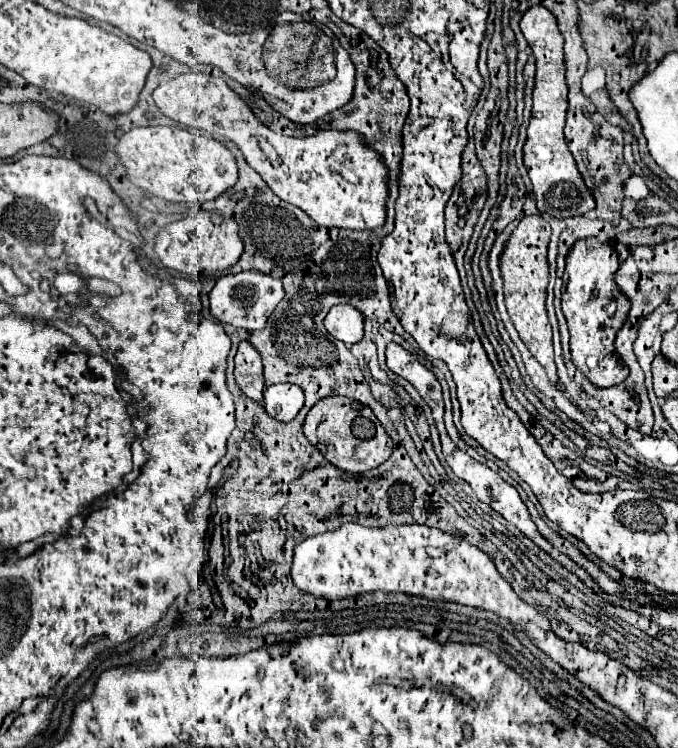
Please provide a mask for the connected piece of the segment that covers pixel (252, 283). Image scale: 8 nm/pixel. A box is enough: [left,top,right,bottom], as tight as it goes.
[210,270,284,332]

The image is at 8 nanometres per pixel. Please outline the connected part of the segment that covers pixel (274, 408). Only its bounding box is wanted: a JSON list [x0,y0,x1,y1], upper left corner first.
[264,384,304,422]

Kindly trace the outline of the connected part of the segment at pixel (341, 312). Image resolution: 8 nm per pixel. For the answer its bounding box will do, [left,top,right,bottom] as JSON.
[324,304,364,344]

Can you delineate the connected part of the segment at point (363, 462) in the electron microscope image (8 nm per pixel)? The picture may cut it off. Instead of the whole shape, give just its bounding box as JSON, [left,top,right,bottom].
[304,396,394,474]

